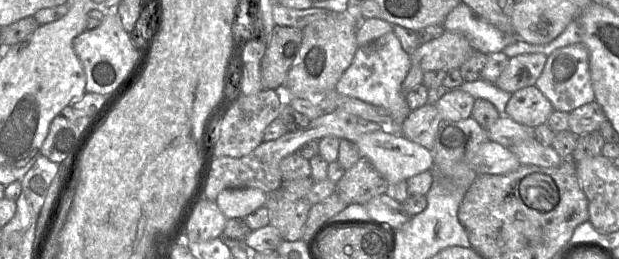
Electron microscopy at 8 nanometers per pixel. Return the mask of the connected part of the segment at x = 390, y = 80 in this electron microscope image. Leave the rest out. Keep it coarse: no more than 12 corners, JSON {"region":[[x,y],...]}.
{"region":[[392,30],[358,47],[335,90],[385,108],[401,134],[411,65]]}

